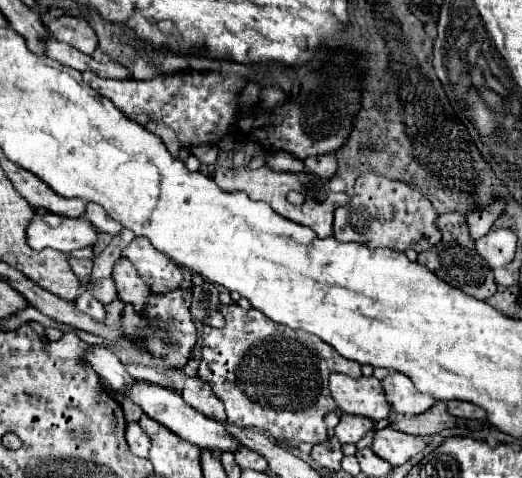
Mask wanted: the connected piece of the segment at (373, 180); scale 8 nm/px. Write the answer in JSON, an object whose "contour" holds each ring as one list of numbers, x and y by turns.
{"contour":[[366,173,360,175,356,179,354,185,354,195,350,197,350,201,342,207,336,207,334,211,334,239,338,241,356,241,356,243,364,243,368,247,388,247,388,249,396,249,396,251,406,251,410,247,414,247,414,251,422,253,424,249,432,247,434,243,438,243,438,239,442,237,438,227,436,227,436,219,438,213,434,211,430,199,416,187,410,187,408,183,400,183,400,181,392,181,386,177,380,177,376,173]]}

